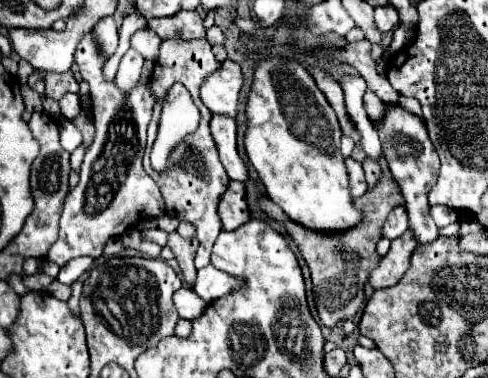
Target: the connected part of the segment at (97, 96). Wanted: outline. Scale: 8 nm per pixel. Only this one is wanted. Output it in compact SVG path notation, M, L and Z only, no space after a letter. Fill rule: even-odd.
M91 31L83 35L75 51L75 63L79 65L83 79L91 87L91 117L95 125L95 139L85 153L79 173L81 181L65 197L59 239L53 243L47 255L47 259L57 263L59 267L75 257L99 259L109 239L123 235L127 227L139 223L141 219L159 217L165 213L161 191L157 183L145 173L141 163L147 141L147 125L151 121L151 109L155 105L151 83L149 79L139 79L139 83L131 91L127 91L127 95L123 95L123 91L115 87L115 79L107 79L103 75L105 61L107 59L99 55L95 35L91 35ZM99 157L105 159L105 167L95 173L93 163Z

